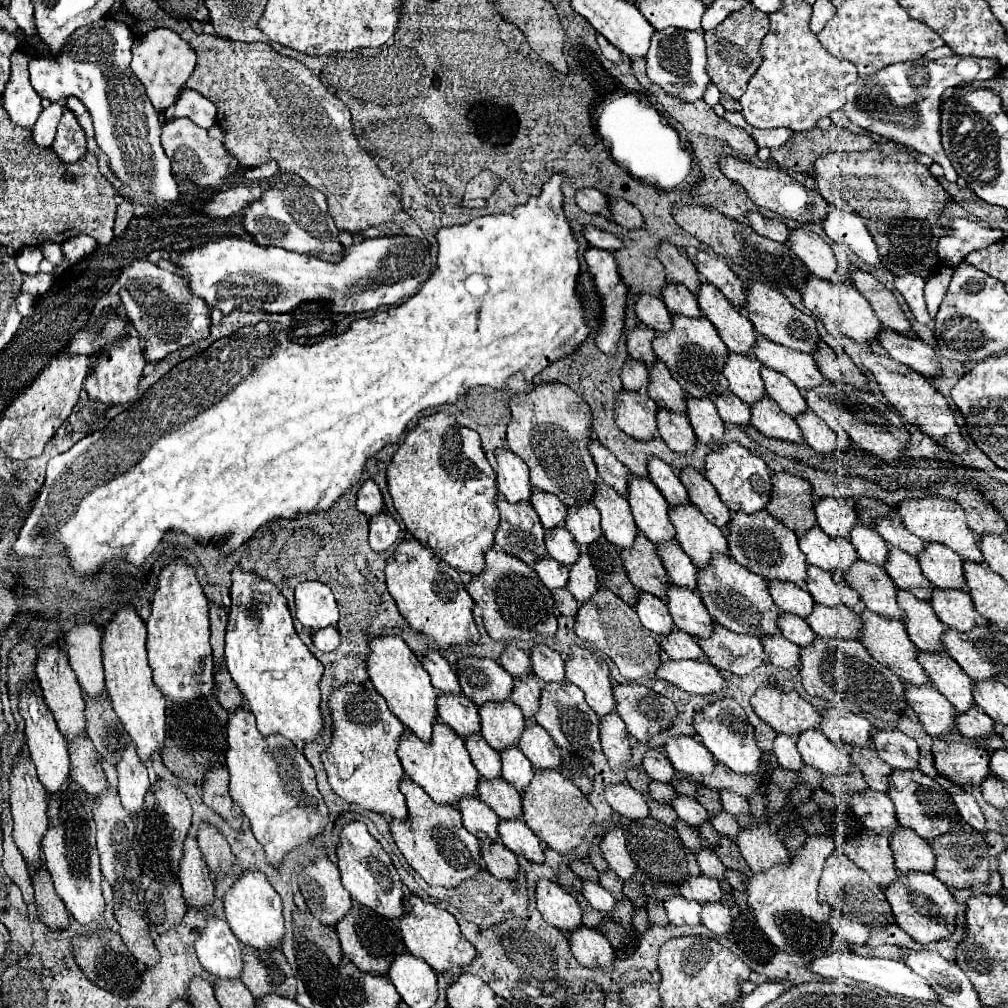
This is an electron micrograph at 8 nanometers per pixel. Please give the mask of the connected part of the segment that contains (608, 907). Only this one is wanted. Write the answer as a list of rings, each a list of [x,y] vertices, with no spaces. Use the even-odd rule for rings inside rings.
[[[584,880],[582,882],[582,894],[590,902],[592,908],[596,908],[596,910],[600,910],[604,914],[612,914],[614,912],[616,900],[600,884],[594,884],[594,882]]]

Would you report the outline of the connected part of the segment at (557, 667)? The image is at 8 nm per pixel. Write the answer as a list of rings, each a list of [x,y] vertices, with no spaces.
[[[546,644],[534,646],[530,652],[532,670],[544,680],[544,682],[562,682],[566,680],[566,662],[562,656],[554,650],[550,650]]]

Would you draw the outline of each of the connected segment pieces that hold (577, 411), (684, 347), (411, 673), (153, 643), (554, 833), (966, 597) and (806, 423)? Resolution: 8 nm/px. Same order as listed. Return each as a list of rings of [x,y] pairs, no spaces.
[[[538,384],[530,394],[514,396],[510,410],[512,422],[506,430],[508,450],[528,464],[532,486],[556,494],[568,508],[590,504],[598,486],[598,470],[588,450],[588,442],[592,440],[590,406],[564,384]]]
[[[672,316],[674,326],[670,332],[656,336],[652,342],[652,348],[656,356],[668,366],[672,376],[680,382],[680,386],[692,396],[692,398],[710,398],[716,400],[720,394],[730,392],[728,380],[722,374],[724,362],[728,360],[728,348],[724,346],[722,338],[718,336],[716,328],[708,318],[686,318],[686,316]]]
[[[382,636],[370,642],[370,656],[368,656],[368,674],[374,688],[384,696],[388,708],[398,716],[398,720],[412,730],[422,742],[432,740],[432,726],[438,718],[436,712],[436,698],[438,692],[430,684],[430,678],[422,664],[418,662],[416,654],[402,642],[398,636]]]
[[[184,560],[164,566],[158,590],[152,600],[152,612],[148,618],[148,662],[154,670],[154,684],[162,696],[172,704],[194,702],[196,698],[208,698],[214,692],[214,658],[210,648],[210,618],[208,600],[196,574]]]
[[[536,770],[534,780],[522,792],[522,808],[528,828],[548,848],[556,850],[562,856],[572,854],[578,846],[582,846],[586,834],[590,832],[590,826],[594,826],[594,816],[596,816],[596,810],[588,802],[588,798],[556,770]]]
[[[934,588],[930,604],[936,616],[952,630],[968,632],[976,626],[990,626],[990,622],[972,606],[970,594],[964,590]]]
[[[810,410],[804,412],[804,414],[800,414],[800,416],[796,416],[796,422],[802,428],[806,444],[812,446],[820,454],[832,454],[834,450],[838,450],[842,446],[850,446],[848,434],[846,436],[842,434],[840,440],[838,440],[836,432],[822,418],[818,418],[816,414],[812,414]]]

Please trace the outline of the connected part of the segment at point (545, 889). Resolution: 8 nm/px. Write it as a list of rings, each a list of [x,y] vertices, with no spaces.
[[[540,880],[536,896],[538,896],[538,910],[542,912],[542,916],[550,926],[556,926],[566,934],[582,926],[582,908],[578,900],[556,882]]]

